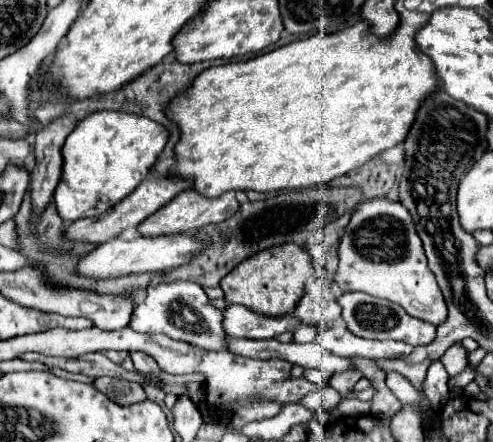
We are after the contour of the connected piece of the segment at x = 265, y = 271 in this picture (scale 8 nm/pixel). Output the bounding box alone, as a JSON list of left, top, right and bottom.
[220,243,314,317]

